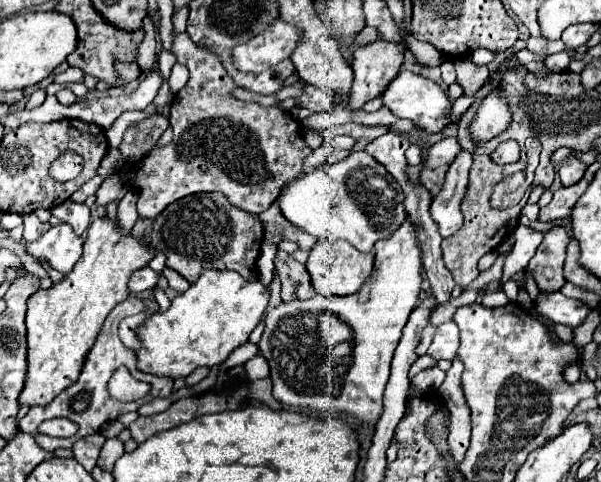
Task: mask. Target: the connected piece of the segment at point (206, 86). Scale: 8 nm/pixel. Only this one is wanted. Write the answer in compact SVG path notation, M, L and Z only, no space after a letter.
M185 31L173 33L171 37L173 37L171 53L177 57L177 63L189 69L189 81L173 97L171 103L171 129L173 129L171 143L165 147L151 149L145 157L137 159L125 169L125 173L129 175L129 187L139 195L137 201L139 215L155 219L173 201L201 191L221 191L239 209L255 215L263 213L279 195L281 185L303 171L303 159L311 153L311 147L305 143L301 135L301 123L293 119L293 115L283 111L279 103L263 107L255 101L239 101L233 95L237 83L225 71L219 55L215 55L205 47L195 45Z

